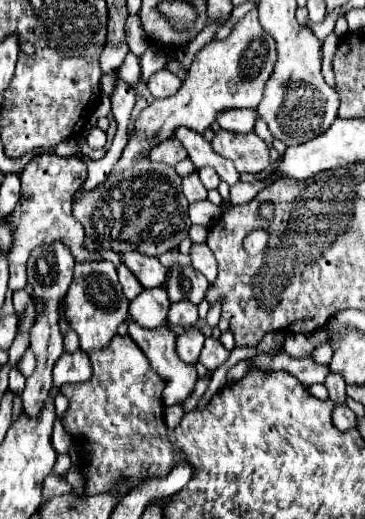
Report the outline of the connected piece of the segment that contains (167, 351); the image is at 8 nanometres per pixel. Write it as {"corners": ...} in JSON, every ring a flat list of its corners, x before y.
{"corners":[[129,321,129,335,133,337,133,341,141,347,141,351,147,355,147,359,151,361,153,371,165,381,165,389,163,389,163,403,165,405,177,405,183,403,195,389,197,385,197,371,195,365,187,365,177,357,175,351,175,333,165,325,159,329,143,329,141,325]]}

